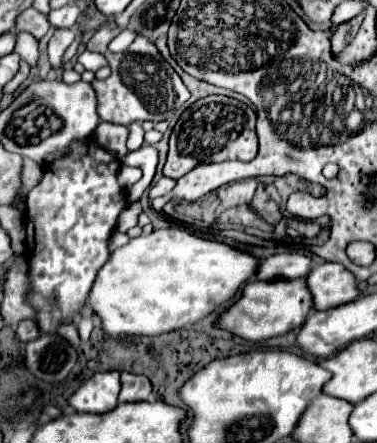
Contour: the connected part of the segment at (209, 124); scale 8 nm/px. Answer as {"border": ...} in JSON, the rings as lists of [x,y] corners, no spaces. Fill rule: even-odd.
{"border":[[[208,95],[192,103],[178,119],[170,135],[170,151],[168,161],[164,165],[164,175],[172,179],[180,179],[184,173],[194,169],[198,163],[208,163],[214,149],[216,161],[250,161],[256,157],[258,151],[258,137],[256,137],[256,113],[252,107],[244,105],[238,99],[222,97],[222,95]]]}

